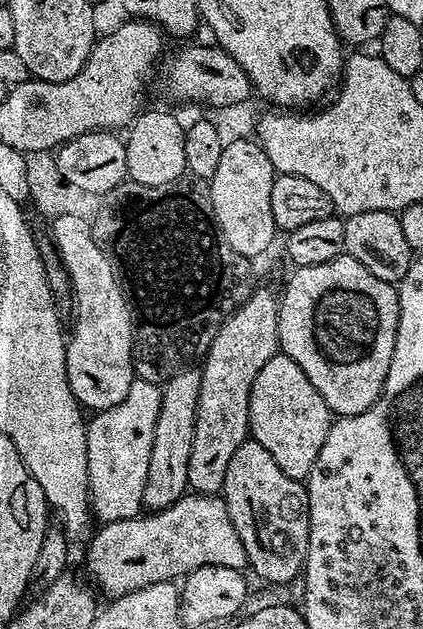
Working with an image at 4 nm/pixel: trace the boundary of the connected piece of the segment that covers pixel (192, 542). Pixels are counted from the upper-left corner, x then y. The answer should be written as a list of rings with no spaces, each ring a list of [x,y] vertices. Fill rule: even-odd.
[[[186,494],[180,500],[174,501],[169,508],[152,510],[147,514],[130,517],[128,520],[105,523],[93,531],[86,551],[88,572],[96,579],[95,587],[101,593],[104,591],[108,598],[125,596],[134,590],[158,582],[179,581],[202,566],[226,566],[230,570],[248,568],[246,546],[242,546],[242,538],[238,536],[238,530],[234,530],[234,522],[230,522],[230,514],[223,499],[216,494]]]

